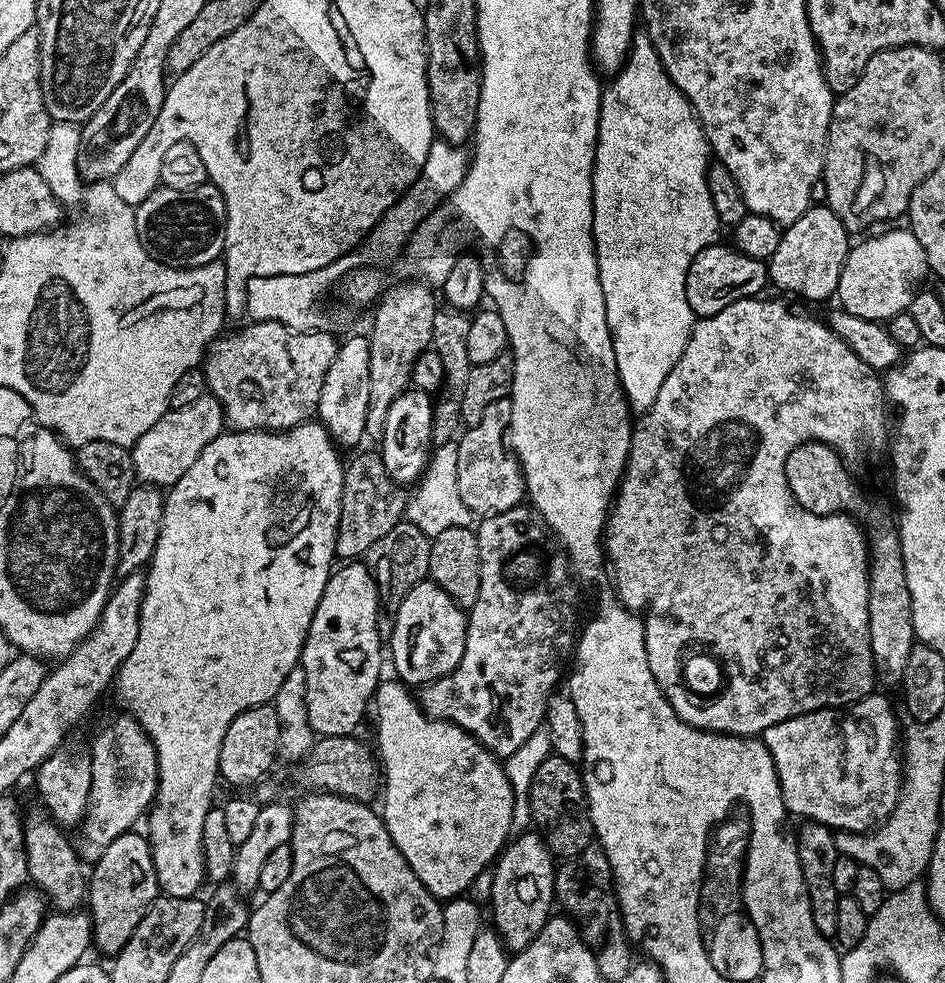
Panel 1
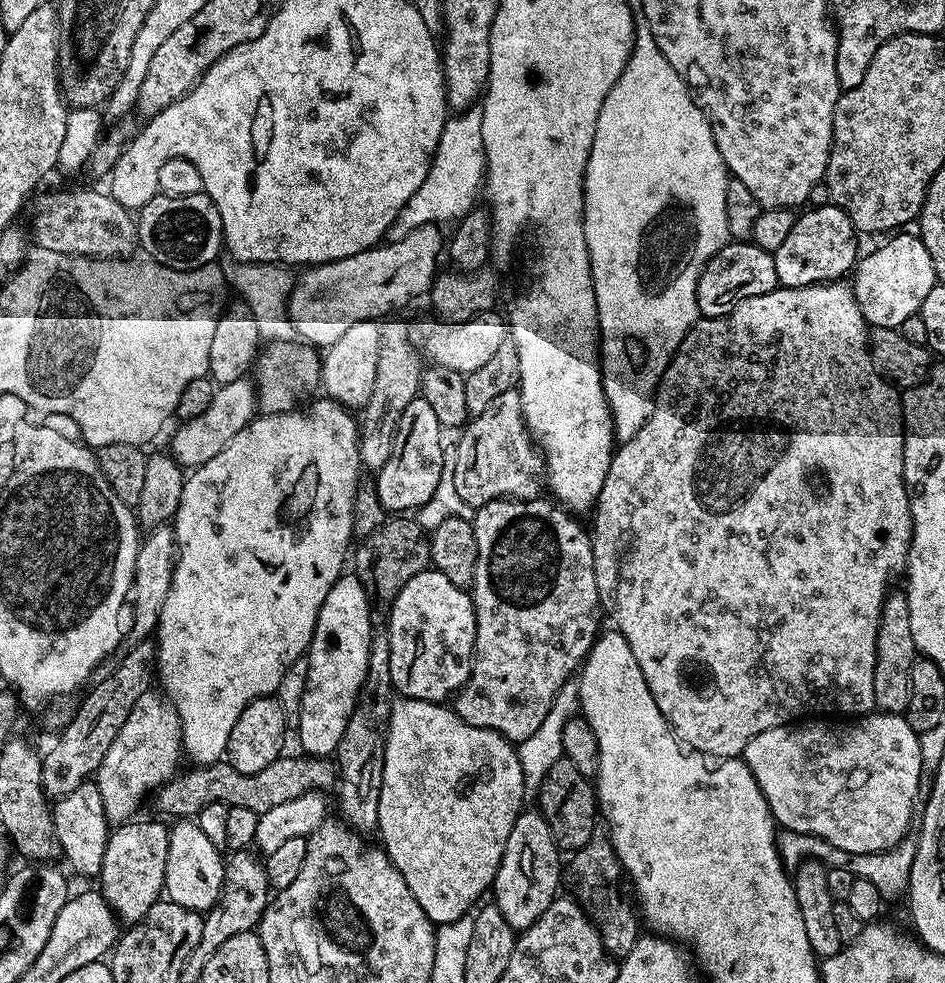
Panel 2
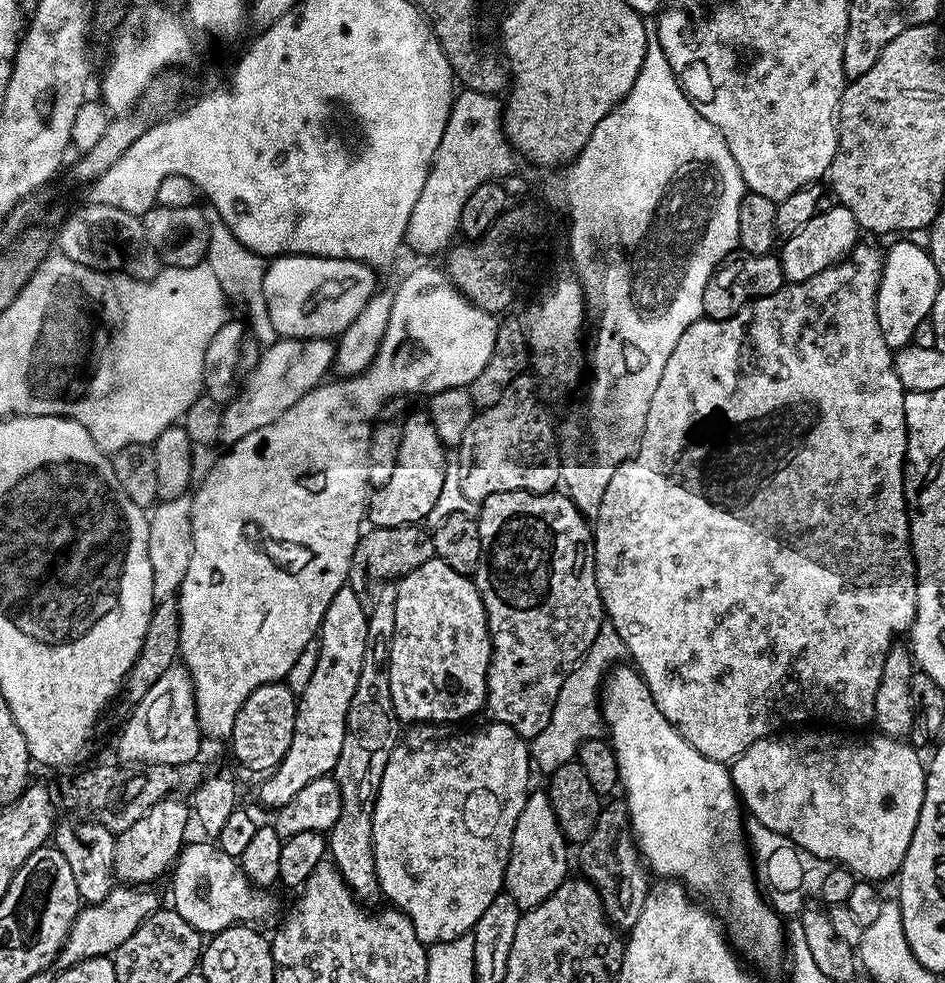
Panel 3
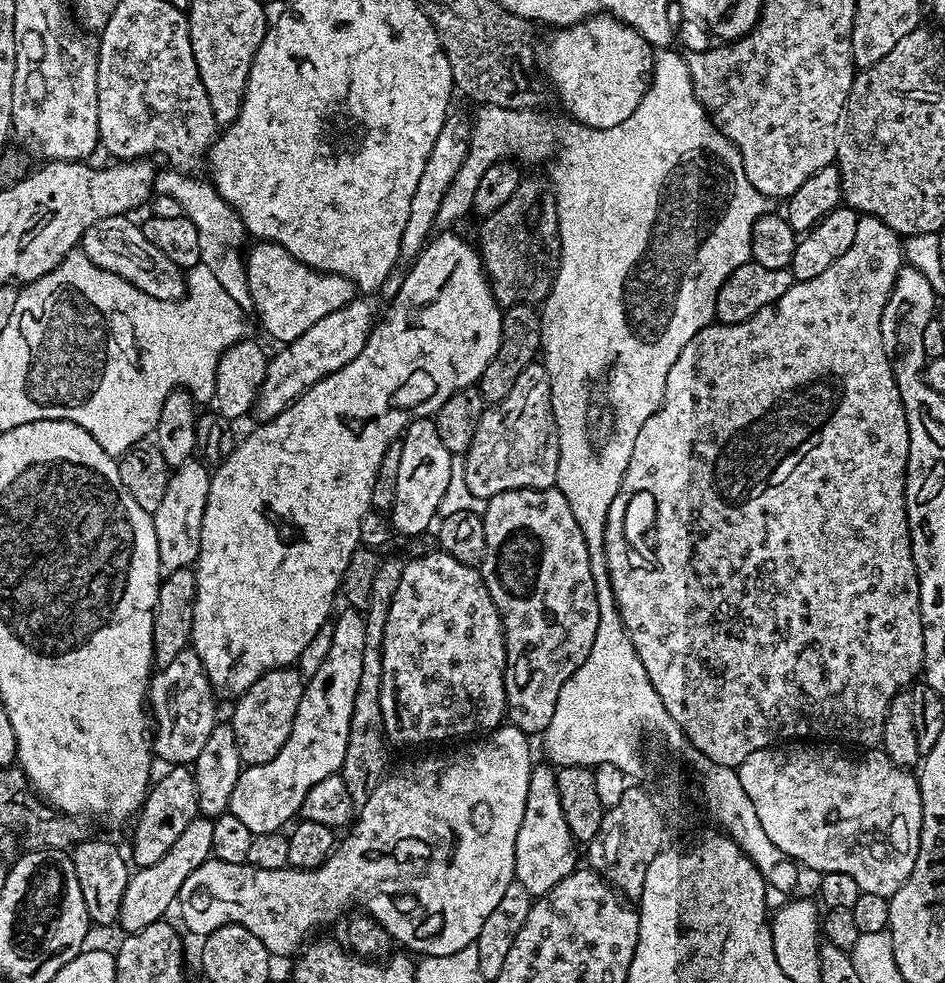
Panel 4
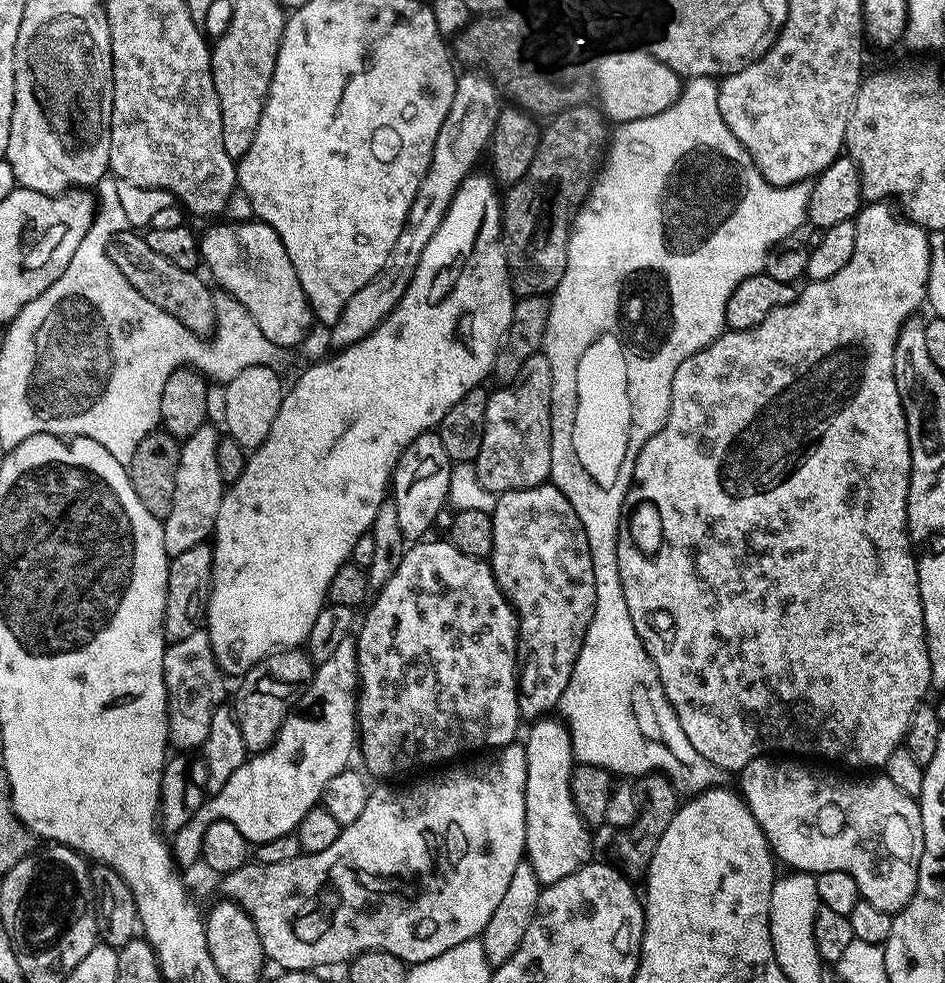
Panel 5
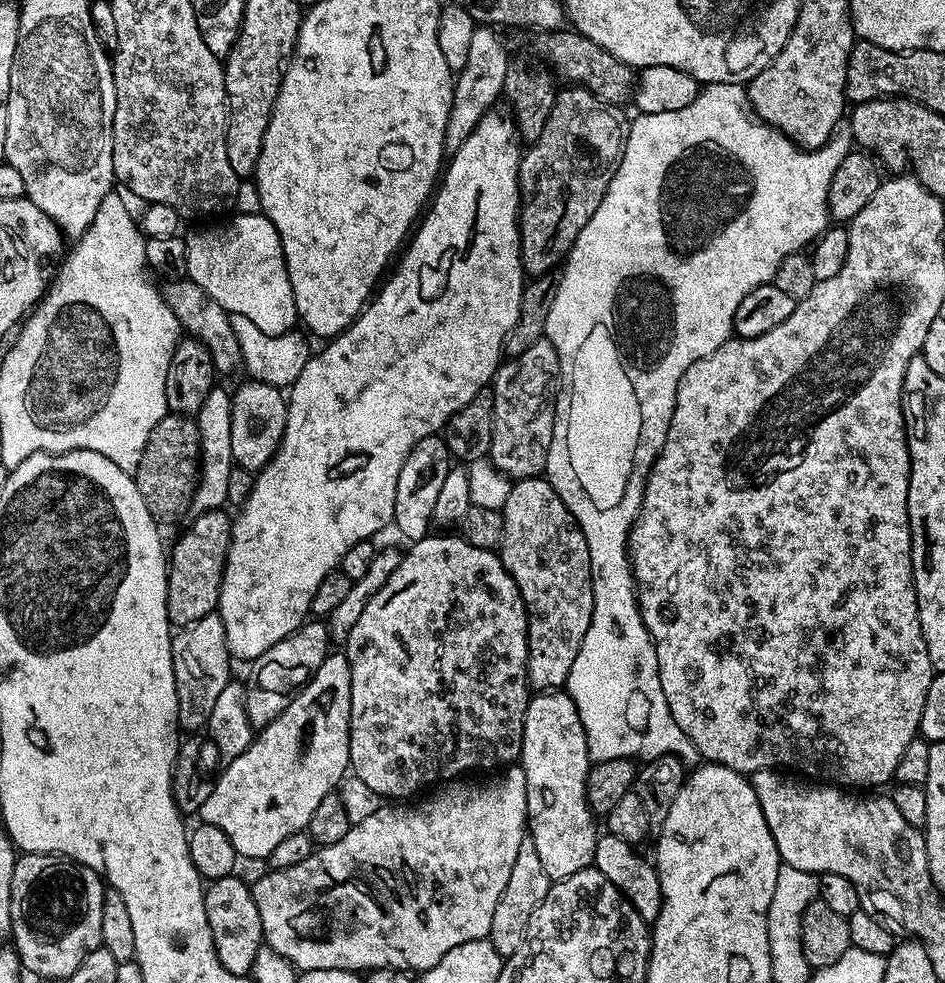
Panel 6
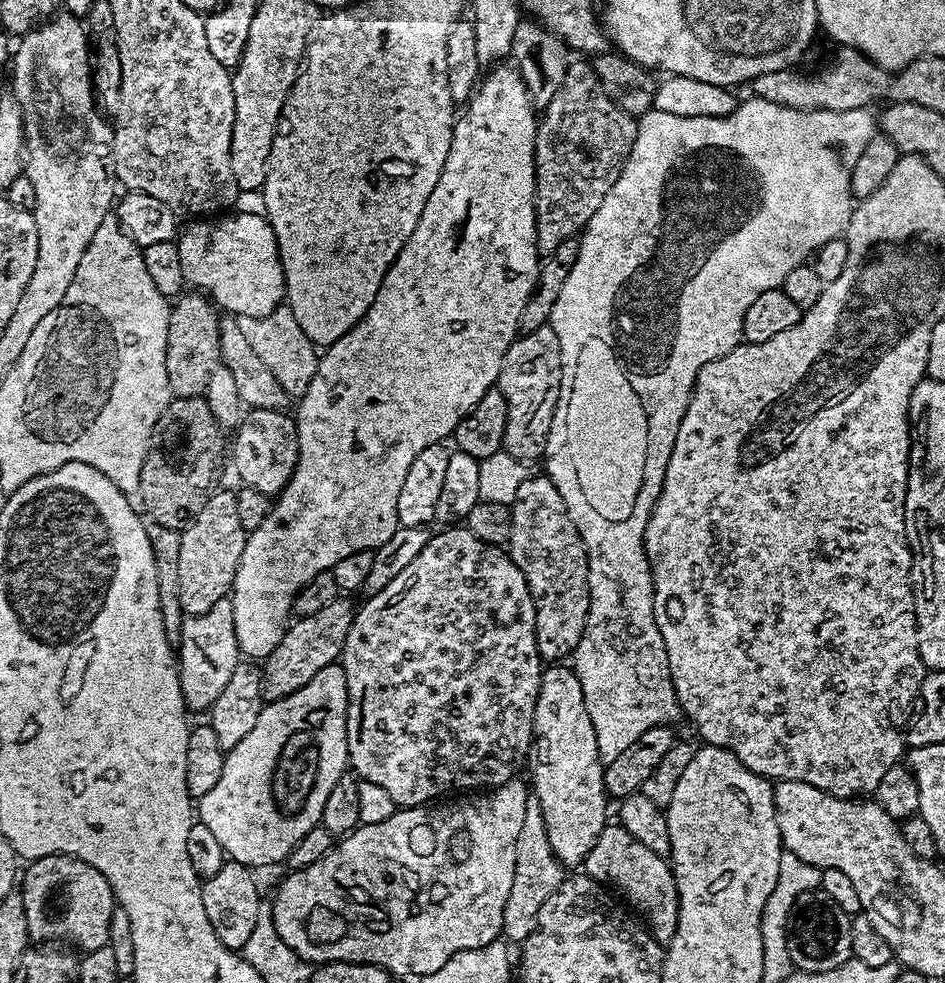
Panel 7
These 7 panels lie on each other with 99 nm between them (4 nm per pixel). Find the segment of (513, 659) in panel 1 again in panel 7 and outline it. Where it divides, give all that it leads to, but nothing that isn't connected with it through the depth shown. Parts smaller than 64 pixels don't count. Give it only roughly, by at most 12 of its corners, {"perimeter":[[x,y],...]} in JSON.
{"perimeter":[[529,475],[506,551],[536,607],[541,661],[564,662],[592,595],[558,486]]}

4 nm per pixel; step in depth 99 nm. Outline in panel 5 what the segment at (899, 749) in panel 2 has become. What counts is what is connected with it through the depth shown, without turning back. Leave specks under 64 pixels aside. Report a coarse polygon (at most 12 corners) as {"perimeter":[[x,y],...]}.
{"perimeter":[[759,756],[739,791],[773,857],[901,912],[924,849],[883,774]]}

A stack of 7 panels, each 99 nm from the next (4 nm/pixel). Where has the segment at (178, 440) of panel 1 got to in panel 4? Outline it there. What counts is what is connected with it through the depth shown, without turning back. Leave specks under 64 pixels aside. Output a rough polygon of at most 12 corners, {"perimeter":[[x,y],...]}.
{"perimeter":[[353,298],[269,359],[254,415],[286,410],[368,344],[372,300]]}

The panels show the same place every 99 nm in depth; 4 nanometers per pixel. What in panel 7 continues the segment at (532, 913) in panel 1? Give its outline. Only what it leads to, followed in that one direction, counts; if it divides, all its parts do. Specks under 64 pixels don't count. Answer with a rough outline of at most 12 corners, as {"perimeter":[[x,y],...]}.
{"perimeter":[[540,673],[530,768],[550,850],[583,865],[609,823],[582,682]]}

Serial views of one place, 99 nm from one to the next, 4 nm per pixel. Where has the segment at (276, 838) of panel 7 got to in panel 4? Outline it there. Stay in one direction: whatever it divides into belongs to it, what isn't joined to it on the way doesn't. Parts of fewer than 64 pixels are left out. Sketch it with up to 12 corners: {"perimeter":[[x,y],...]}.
{"perimeter":[[364,616],[332,624],[286,746],[247,765],[228,811],[281,831],[346,758]]}

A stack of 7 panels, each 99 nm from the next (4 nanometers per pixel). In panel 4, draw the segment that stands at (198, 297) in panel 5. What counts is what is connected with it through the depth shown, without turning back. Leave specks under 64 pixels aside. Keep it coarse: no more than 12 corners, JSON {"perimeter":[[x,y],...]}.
{"perimeter":[[127,215],[102,218],[79,247],[102,270],[159,300],[186,272]]}

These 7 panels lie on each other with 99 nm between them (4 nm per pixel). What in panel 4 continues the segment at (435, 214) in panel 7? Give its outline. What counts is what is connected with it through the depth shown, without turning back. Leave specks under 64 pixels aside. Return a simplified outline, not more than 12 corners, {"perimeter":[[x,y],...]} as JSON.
{"perimeter":[[452,230],[212,472],[191,648],[241,696],[333,615],[391,444],[502,334]]}

